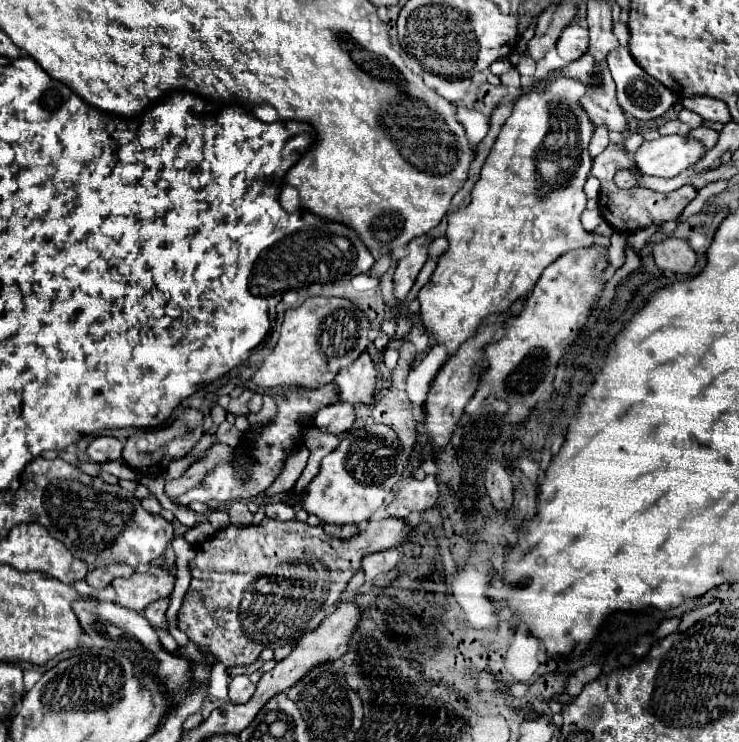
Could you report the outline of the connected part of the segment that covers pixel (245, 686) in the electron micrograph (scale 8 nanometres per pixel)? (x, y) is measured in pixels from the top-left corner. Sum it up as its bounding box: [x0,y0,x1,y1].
[230,676,256,704]

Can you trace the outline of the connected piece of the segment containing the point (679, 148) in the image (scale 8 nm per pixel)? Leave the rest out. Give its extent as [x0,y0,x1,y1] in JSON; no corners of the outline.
[634,136,704,178]

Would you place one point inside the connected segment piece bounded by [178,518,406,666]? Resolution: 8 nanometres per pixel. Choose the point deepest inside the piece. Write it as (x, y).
(253, 587)

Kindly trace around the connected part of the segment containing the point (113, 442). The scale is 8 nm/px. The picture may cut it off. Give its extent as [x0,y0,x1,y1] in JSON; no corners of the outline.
[86,436,122,464]

